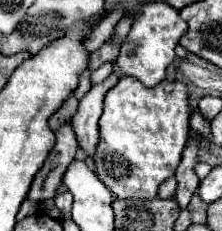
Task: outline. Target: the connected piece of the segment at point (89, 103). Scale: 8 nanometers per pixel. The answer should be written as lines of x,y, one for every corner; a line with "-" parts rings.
113,71
103,83
93,85
79,101
79,109
71,119
73,129
79,137
79,147
83,147
89,155
95,153
95,147
99,143
99,117
103,113
103,99
107,91
113,85
117,85
117,81
119,81
119,73

